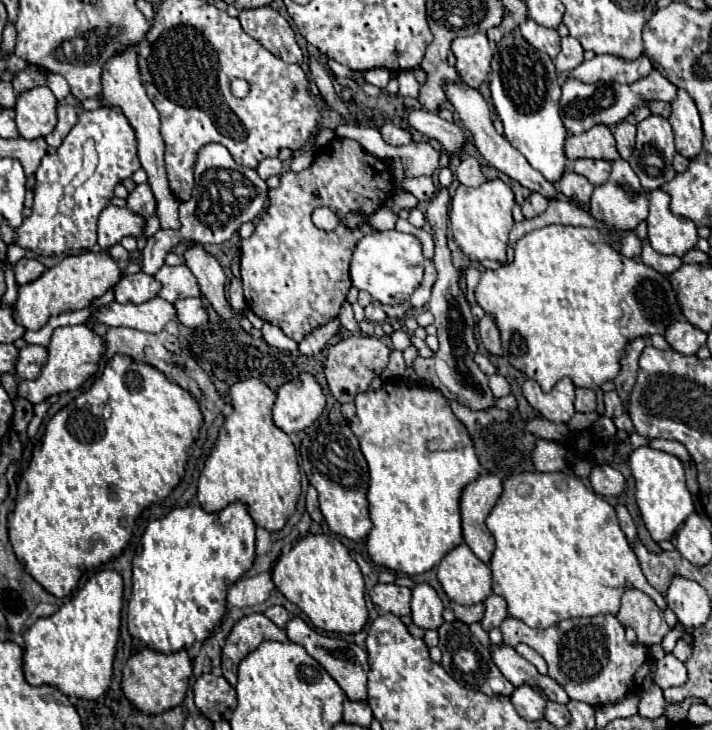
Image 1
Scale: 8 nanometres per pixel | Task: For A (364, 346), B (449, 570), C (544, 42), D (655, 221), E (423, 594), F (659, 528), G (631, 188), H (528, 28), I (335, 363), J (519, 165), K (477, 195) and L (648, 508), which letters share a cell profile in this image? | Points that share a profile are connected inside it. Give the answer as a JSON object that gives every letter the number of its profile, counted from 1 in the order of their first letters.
{"A":1,"B":2,"C":3,"D":4,"E":5,"F":6,"G":7,"H":3,"I":1,"J":8,"K":9,"L":6}

